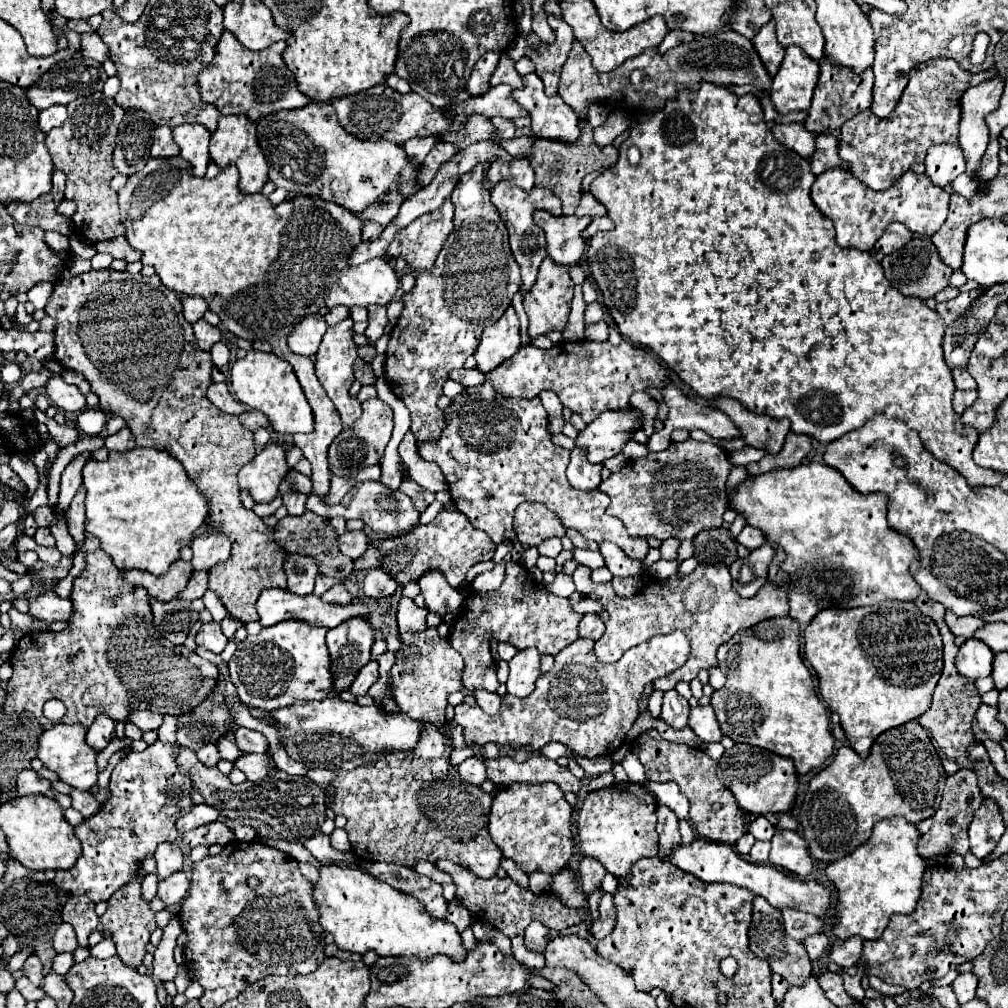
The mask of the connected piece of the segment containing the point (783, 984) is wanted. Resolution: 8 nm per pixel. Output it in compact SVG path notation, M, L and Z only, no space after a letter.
M773 974L773 980L771 980L771 984L773 984L773 998L781 1004L781 1000L783 1000L783 996L785 996L785 992L787 992L787 988L789 988L789 982L783 978L783 976L779 976L779 974Z

